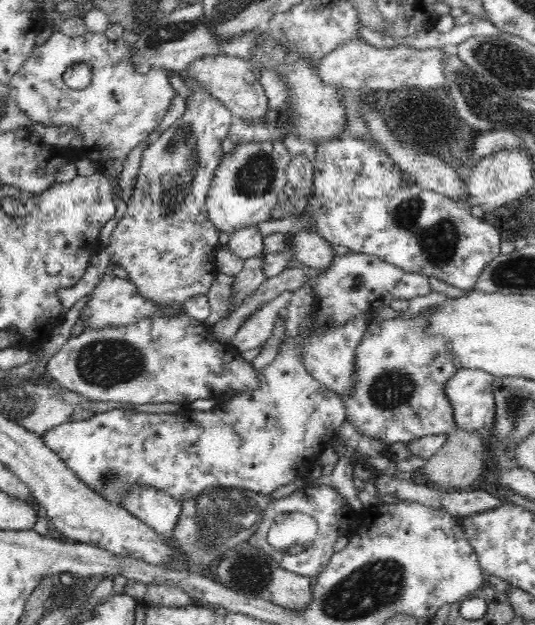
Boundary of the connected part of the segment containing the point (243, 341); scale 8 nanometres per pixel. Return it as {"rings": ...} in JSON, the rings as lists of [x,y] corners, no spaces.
{"rings":[[[284,291],[278,297],[264,302],[262,307],[253,307],[252,313],[242,322],[233,337],[233,346],[243,352],[264,345],[272,335],[278,314],[286,309],[292,294],[292,291]]]}

